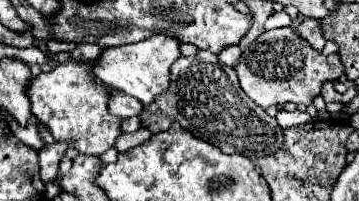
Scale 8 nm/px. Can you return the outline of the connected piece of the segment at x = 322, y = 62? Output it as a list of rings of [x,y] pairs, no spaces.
[[[277,28],[263,32],[255,38],[247,50],[243,50],[235,72],[243,92],[261,108],[277,106],[281,108],[287,102],[309,106],[315,96],[319,96],[325,80],[335,82],[343,74],[343,64],[339,54],[323,56],[315,52],[293,28]]]

